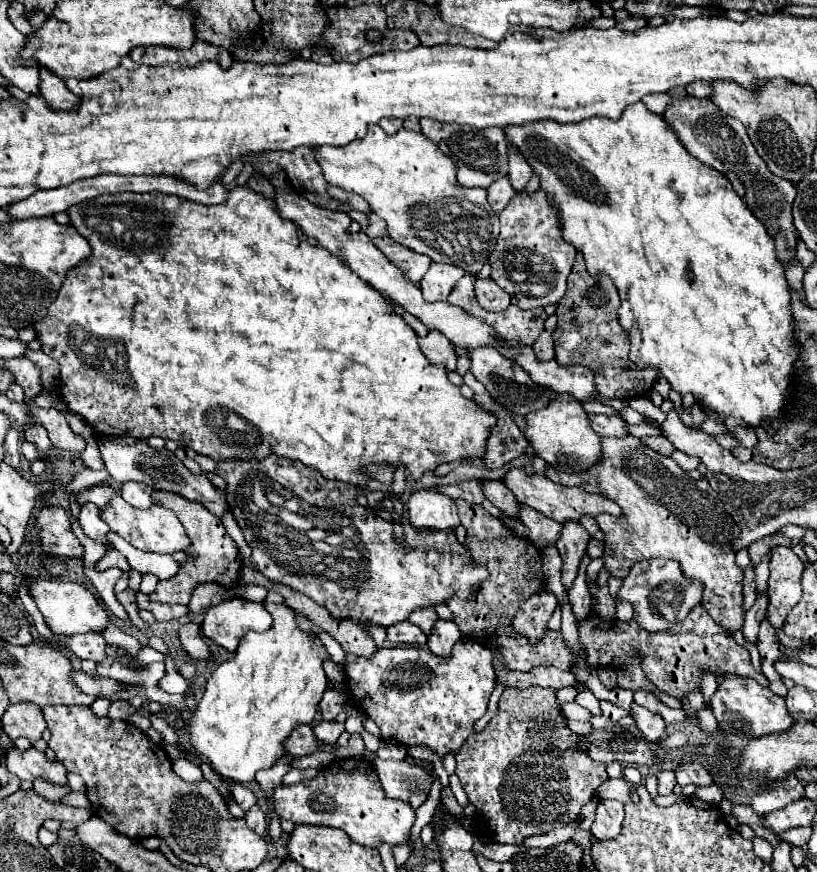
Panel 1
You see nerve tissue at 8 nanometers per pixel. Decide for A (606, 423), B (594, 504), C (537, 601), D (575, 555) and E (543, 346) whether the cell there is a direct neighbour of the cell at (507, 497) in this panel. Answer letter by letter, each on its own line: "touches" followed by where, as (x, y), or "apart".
A: apart
B: touches (511, 492)
C: apart
D: apart
E: apart

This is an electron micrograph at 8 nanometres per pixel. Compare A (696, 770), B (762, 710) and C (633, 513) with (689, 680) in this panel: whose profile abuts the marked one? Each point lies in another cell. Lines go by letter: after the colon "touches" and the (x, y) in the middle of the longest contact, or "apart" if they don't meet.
A: apart
B: touches (746, 677)
C: touches (714, 620)

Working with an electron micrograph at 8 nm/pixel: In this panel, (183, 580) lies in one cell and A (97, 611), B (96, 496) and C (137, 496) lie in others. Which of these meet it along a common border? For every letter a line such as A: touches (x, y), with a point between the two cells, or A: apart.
A: apart
B: apart
C: touches (151, 497)

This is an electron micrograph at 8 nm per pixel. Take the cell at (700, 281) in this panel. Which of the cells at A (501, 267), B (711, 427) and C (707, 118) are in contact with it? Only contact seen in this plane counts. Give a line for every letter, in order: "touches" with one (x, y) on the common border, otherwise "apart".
A: touches (559, 218)
B: touches (718, 420)
C: touches (687, 149)

